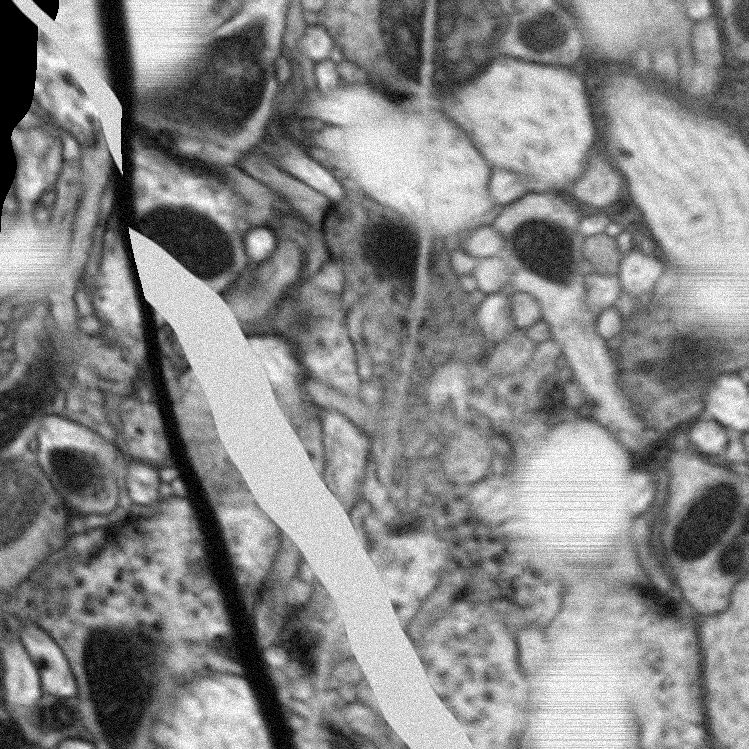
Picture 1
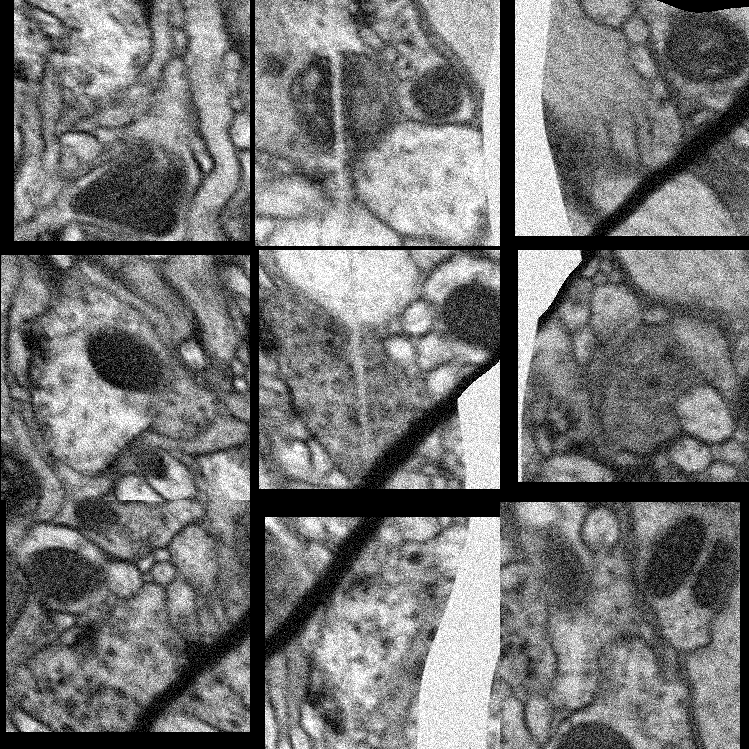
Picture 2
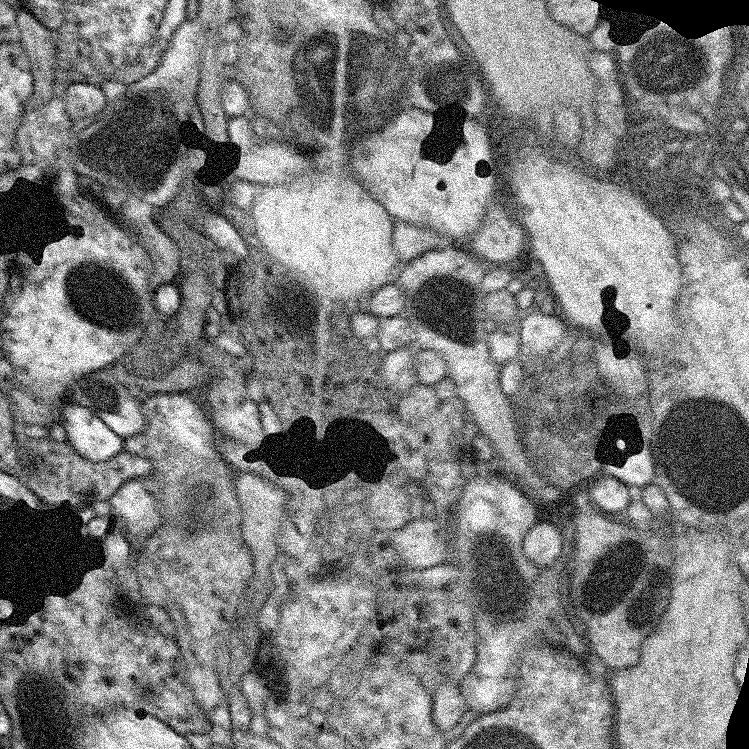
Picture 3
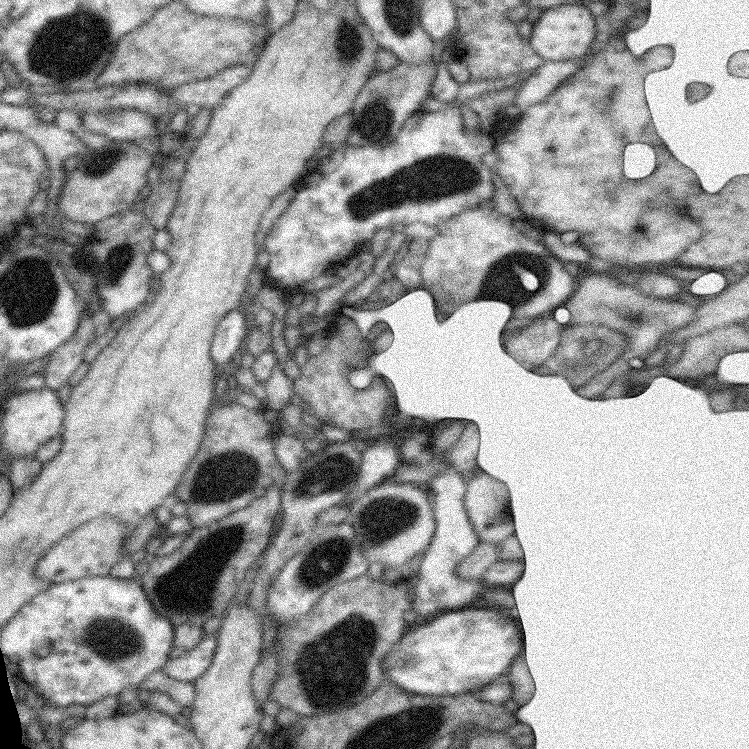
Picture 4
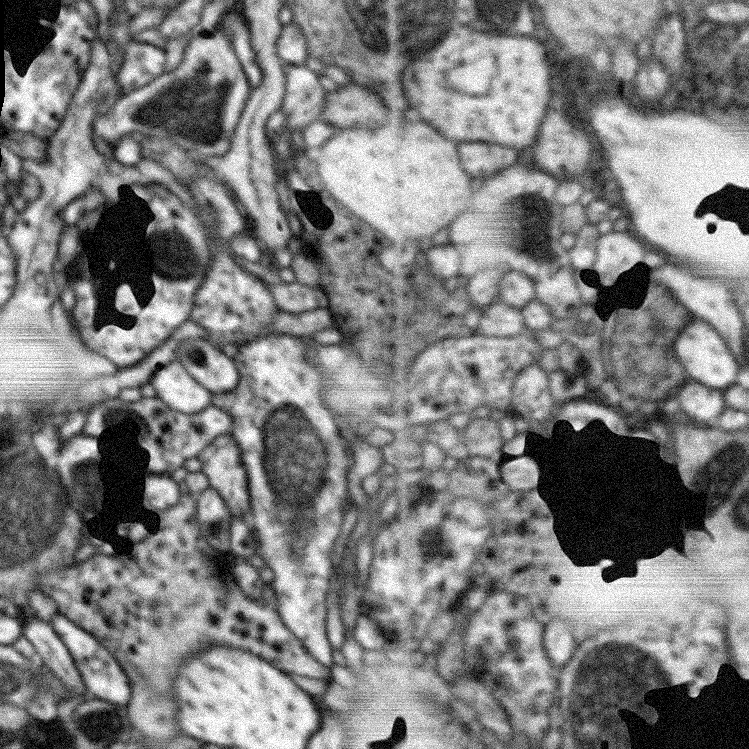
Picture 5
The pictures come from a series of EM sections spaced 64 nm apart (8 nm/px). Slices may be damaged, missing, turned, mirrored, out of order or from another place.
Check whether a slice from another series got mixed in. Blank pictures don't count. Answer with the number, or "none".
4

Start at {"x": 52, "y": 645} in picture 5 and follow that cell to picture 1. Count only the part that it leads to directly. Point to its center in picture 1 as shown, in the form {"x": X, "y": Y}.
{"x": 23, "y": 689}

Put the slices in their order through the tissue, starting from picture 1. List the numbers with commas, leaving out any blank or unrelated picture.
1, 3, 2, 5

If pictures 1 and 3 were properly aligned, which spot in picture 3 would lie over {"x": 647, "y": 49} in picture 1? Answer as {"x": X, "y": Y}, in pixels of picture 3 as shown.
{"x": 548, "y": 103}

